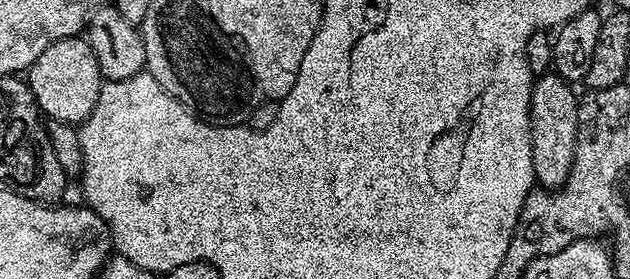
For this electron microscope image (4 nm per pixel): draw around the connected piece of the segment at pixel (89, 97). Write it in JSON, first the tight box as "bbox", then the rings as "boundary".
{"bbox":[26,36,102,124],"boundary":[[[77,36],[50,44],[46,48],[46,52],[42,52],[42,56],[38,56],[38,60],[34,60],[34,64],[28,67],[26,81],[29,88],[32,89],[32,94],[36,97],[36,104],[40,107],[41,115],[47,116],[54,122],[79,124],[92,115],[94,108],[98,104],[102,75],[98,68],[98,60],[94,56],[87,37]]]}

